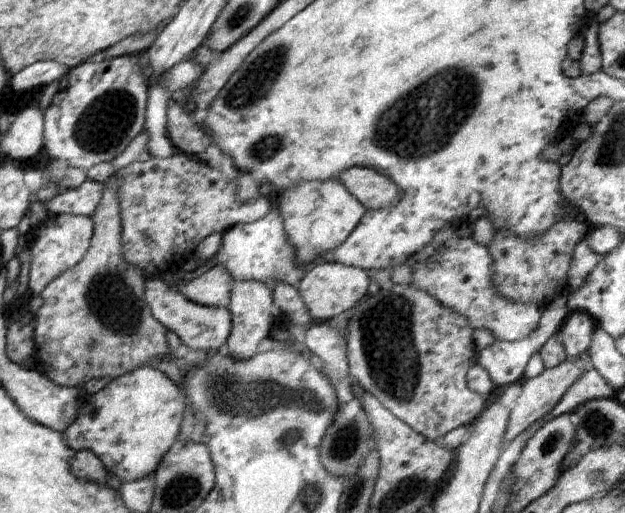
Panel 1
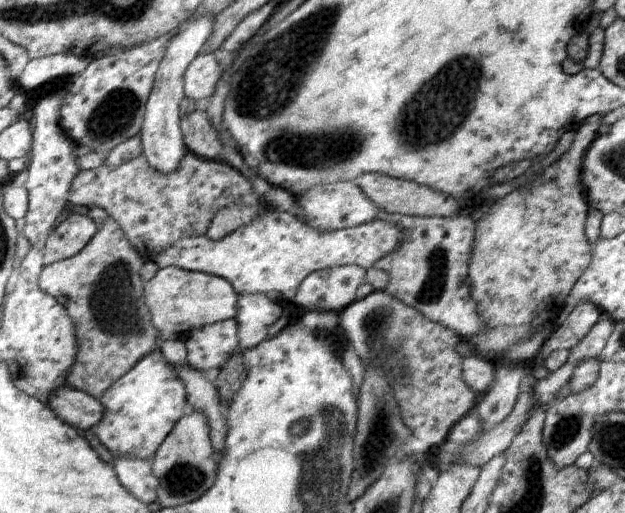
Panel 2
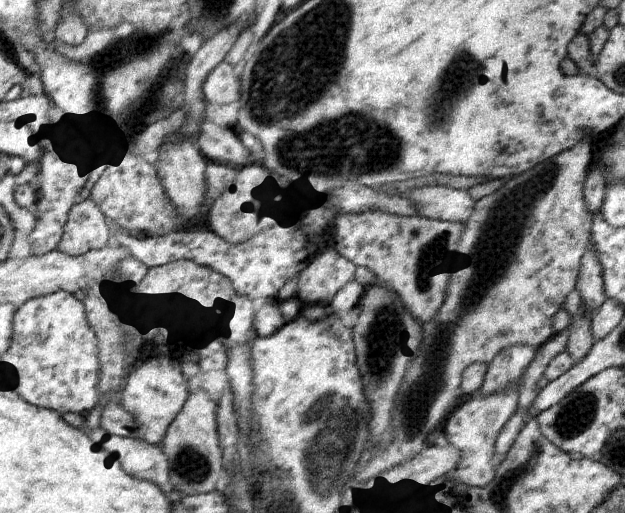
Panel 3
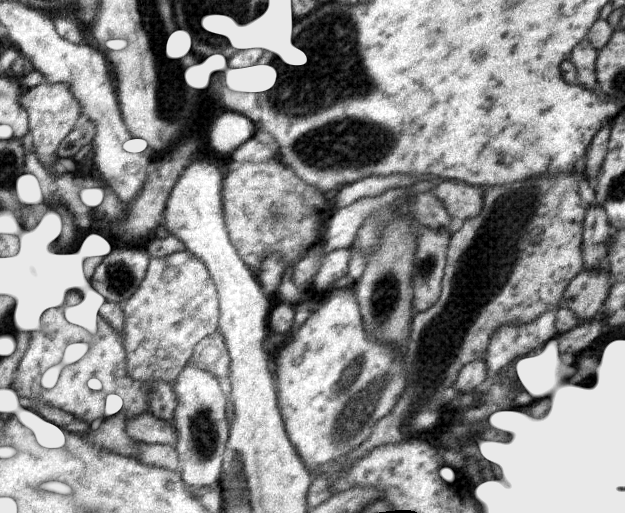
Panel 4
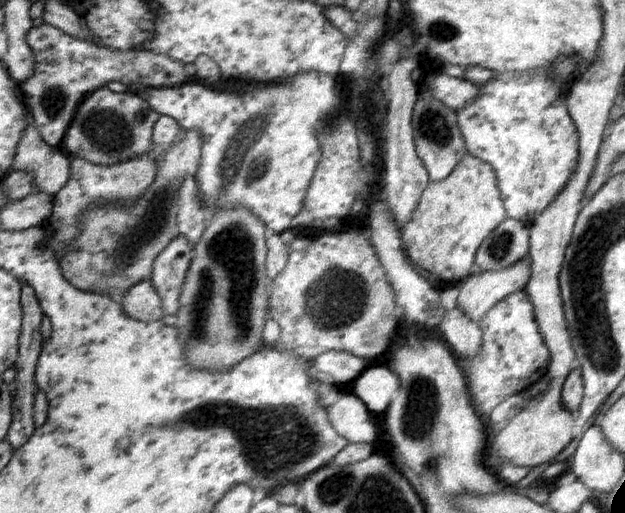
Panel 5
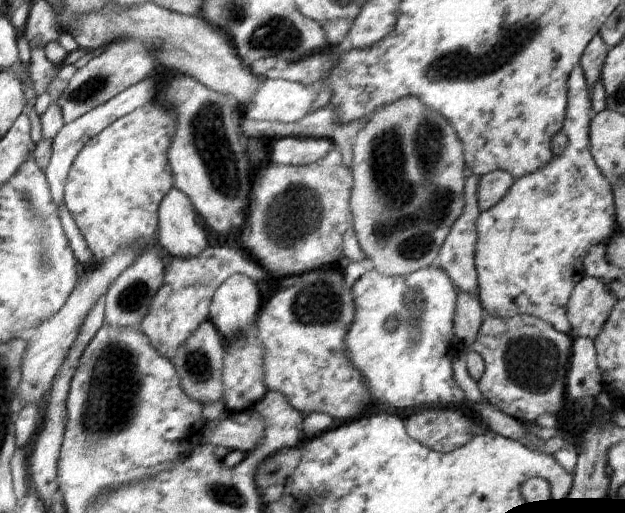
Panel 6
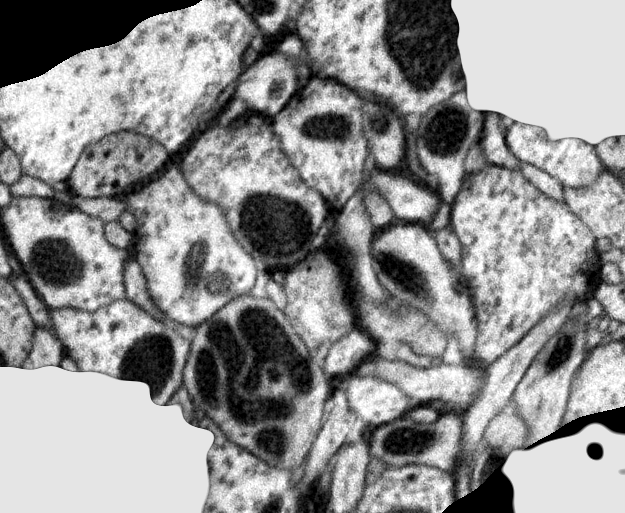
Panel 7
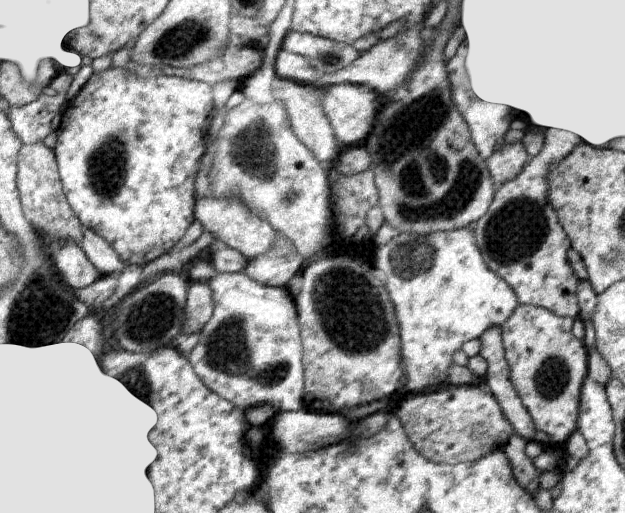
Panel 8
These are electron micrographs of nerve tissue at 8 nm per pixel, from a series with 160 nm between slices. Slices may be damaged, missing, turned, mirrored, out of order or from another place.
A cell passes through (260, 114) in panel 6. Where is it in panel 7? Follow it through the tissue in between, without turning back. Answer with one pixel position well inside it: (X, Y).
(376, 403)

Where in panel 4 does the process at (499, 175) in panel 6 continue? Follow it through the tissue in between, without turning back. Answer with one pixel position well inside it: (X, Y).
(466, 201)

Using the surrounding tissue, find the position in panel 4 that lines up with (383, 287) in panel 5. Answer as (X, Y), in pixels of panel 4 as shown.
(240, 233)

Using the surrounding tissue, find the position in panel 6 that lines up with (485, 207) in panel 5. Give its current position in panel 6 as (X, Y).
(145, 322)

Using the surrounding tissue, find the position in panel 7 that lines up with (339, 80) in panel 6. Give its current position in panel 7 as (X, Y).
(367, 427)

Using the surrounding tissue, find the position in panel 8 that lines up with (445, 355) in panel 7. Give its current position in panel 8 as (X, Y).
(237, 110)

